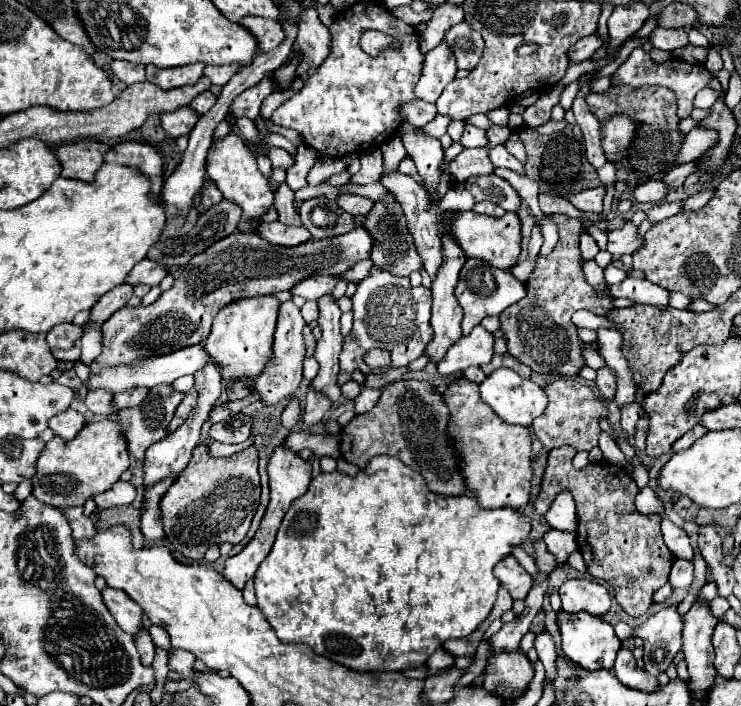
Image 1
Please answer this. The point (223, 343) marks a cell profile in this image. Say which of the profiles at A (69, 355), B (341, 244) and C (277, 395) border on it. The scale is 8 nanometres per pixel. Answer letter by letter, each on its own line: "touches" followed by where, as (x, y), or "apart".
A: apart
B: touches (227, 304)
C: touches (273, 341)

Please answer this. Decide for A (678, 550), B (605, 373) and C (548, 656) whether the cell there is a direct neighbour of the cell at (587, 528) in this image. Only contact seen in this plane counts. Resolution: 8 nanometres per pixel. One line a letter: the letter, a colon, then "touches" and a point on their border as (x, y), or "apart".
A: touches (664, 539)
B: apart
C: apart

